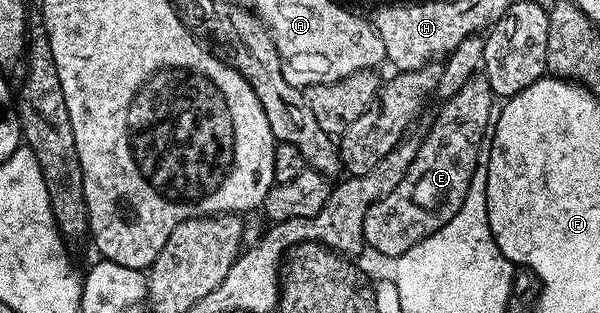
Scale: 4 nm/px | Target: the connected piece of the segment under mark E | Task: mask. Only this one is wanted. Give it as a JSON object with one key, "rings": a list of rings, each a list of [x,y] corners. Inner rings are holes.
{"rings":[[[475,75],[460,87],[457,94],[441,104],[442,110],[435,115],[430,130],[425,130],[416,159],[412,159],[412,167],[408,167],[399,186],[368,207],[364,215],[363,242],[389,259],[397,259],[401,253],[444,227],[444,223],[460,211],[479,164],[478,154],[483,152],[484,138],[492,125],[496,98],[488,79],[484,75]]]}

